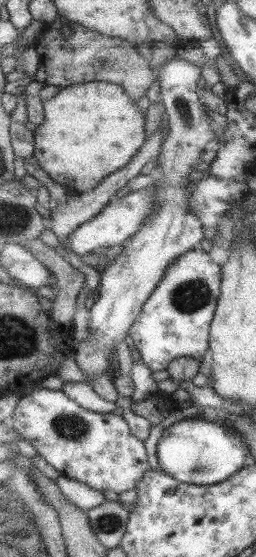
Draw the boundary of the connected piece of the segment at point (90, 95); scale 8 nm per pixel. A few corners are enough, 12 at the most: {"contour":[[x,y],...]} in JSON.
{"contour":[[121,85],[43,102],[34,157],[75,194],[123,168],[145,114]]}

